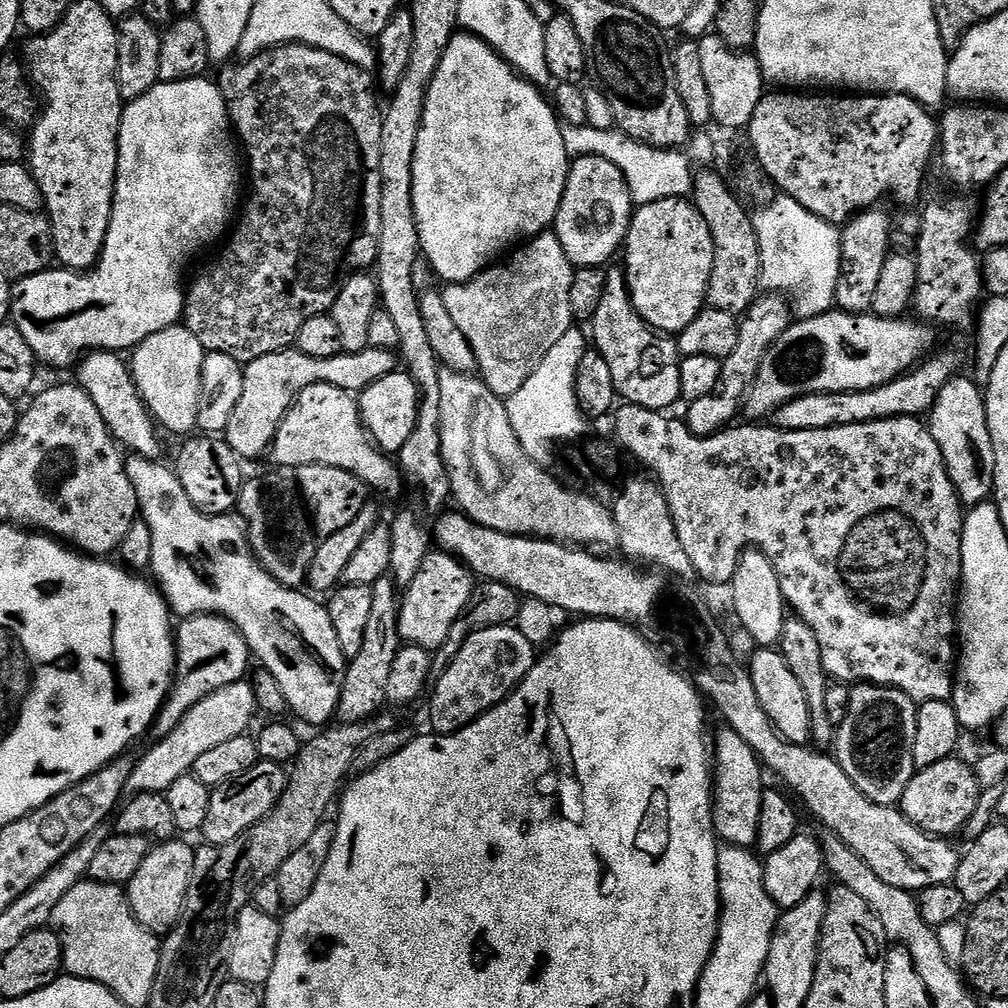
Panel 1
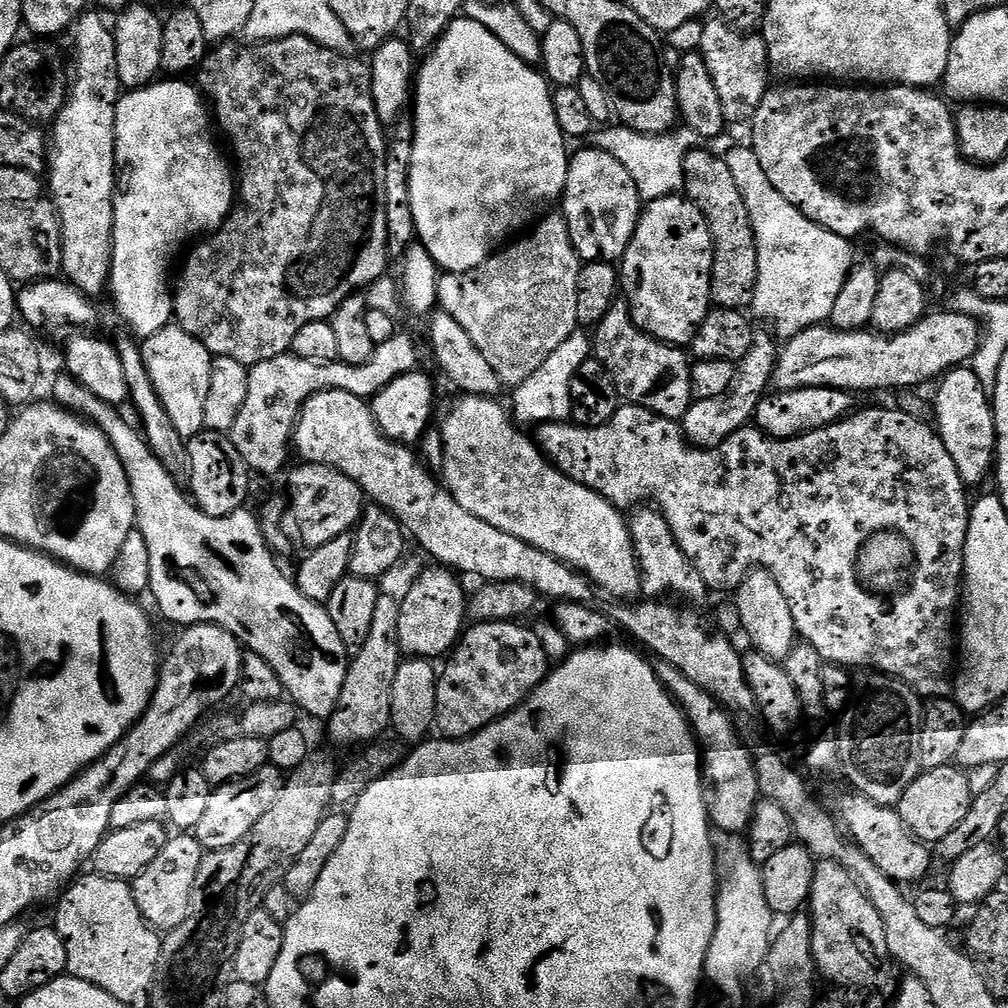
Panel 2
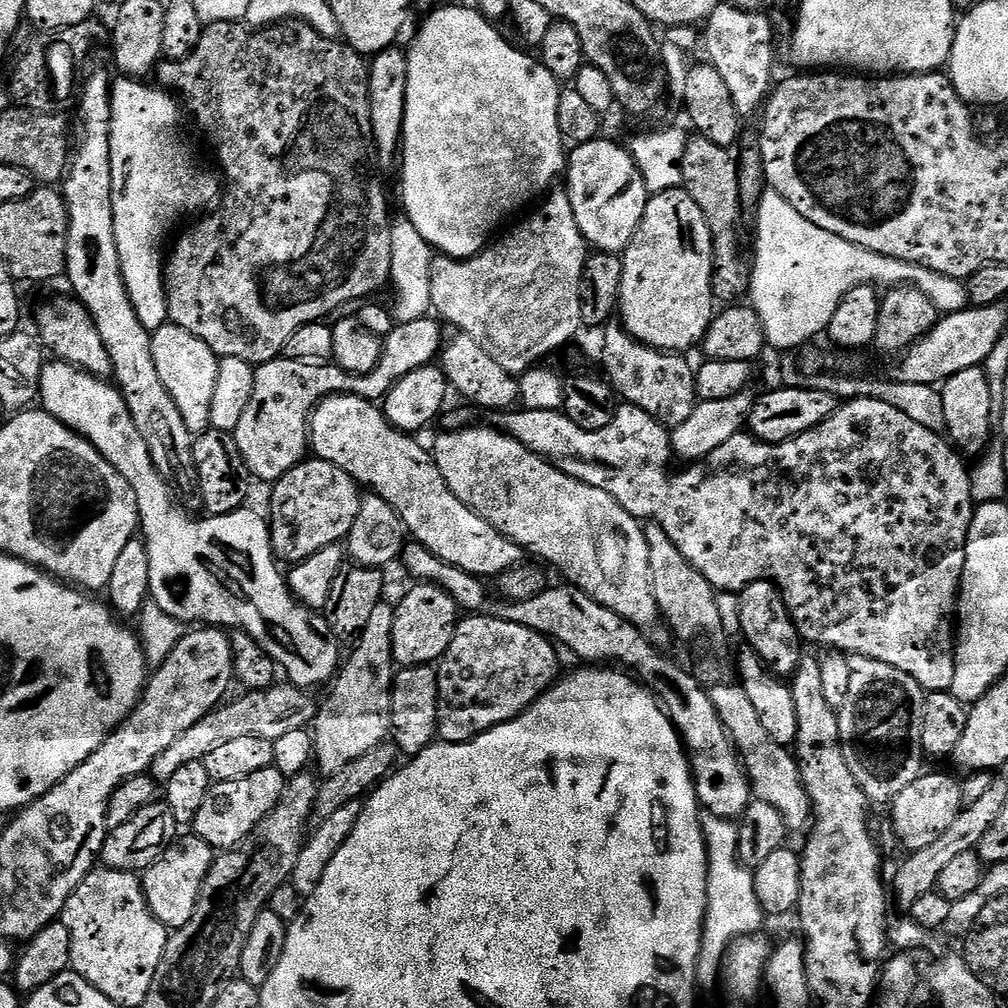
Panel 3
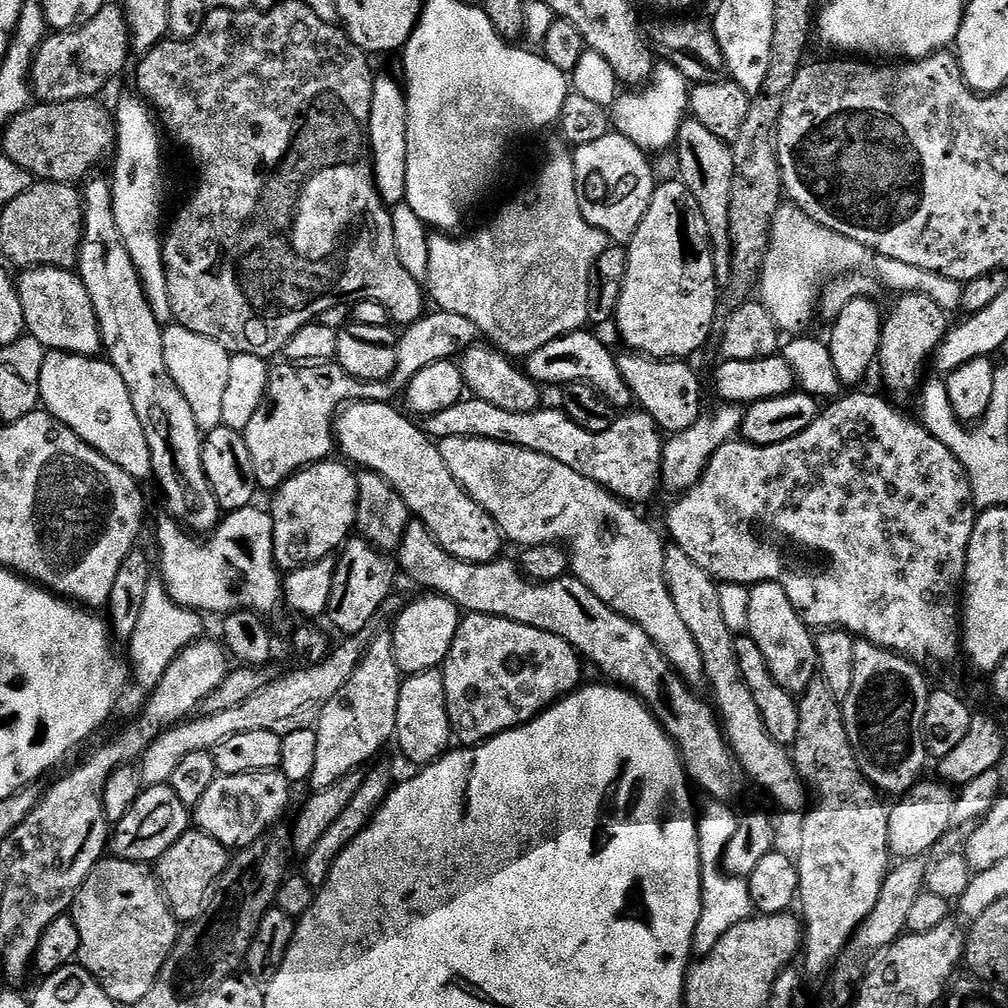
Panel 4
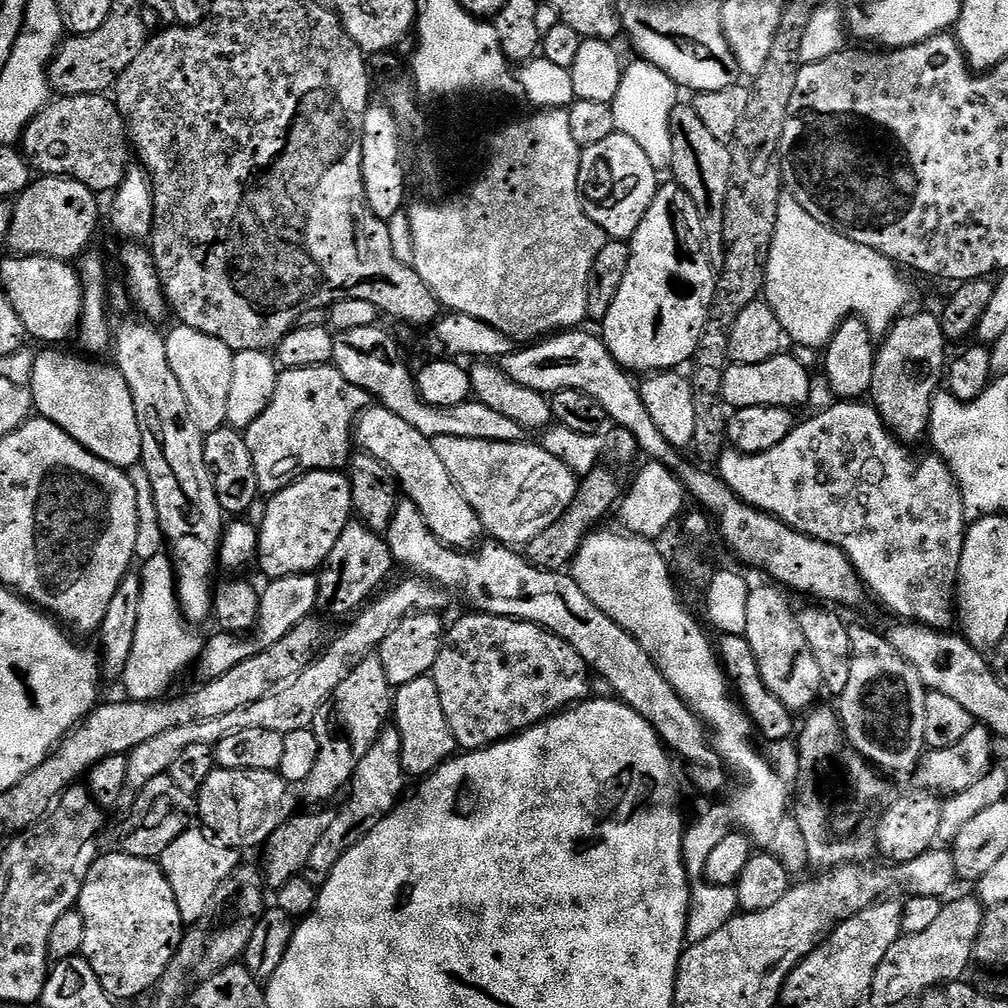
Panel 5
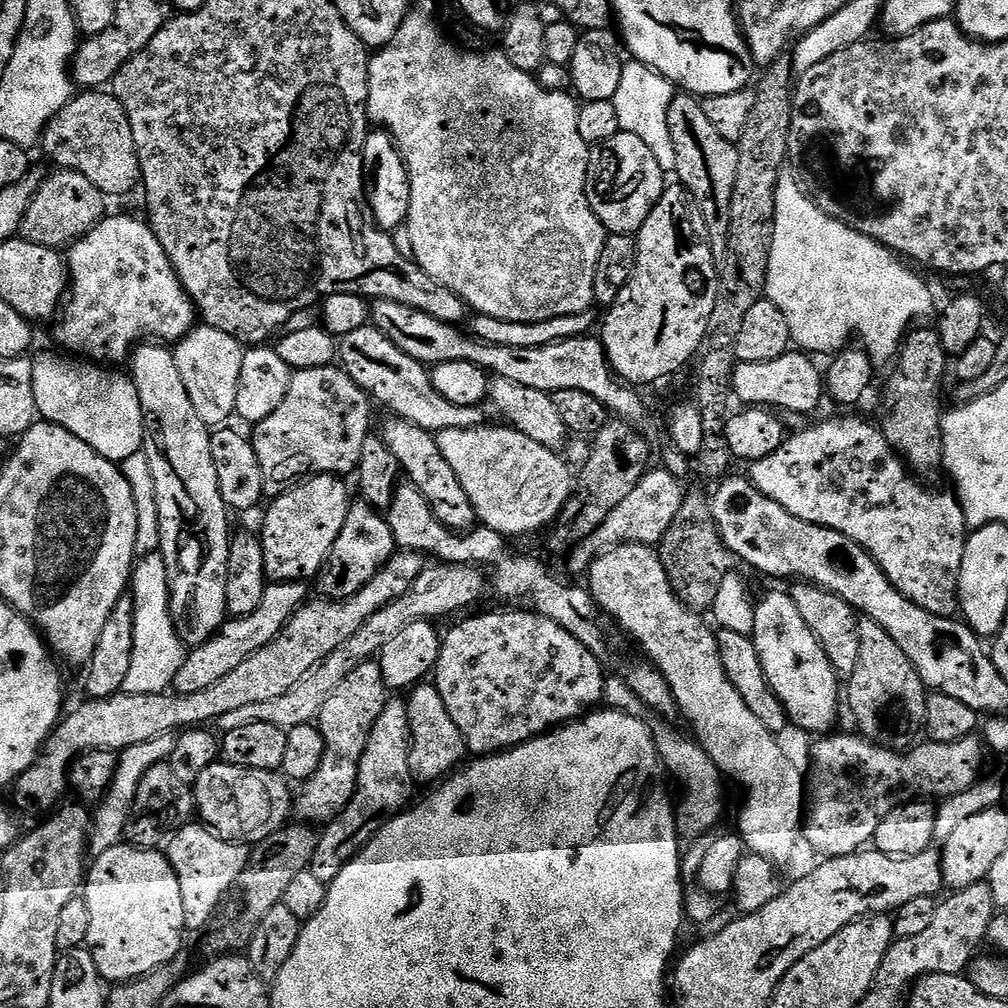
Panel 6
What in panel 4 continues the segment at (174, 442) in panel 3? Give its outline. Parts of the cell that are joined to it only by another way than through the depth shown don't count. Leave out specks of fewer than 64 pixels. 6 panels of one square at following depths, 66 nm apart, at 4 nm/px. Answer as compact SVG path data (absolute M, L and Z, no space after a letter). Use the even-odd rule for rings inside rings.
M89 179L82 188L84 229L75 267L78 269L84 292L90 298L94 306L94 314L100 323L100 343L107 359L116 367L118 374L122 374L122 382L126 382L126 390L130 392L130 402L134 402L134 414L138 414L138 422L142 422L142 430L146 434L146 446L150 450L152 459L152 476L160 483L160 488L164 491L164 500L168 503L167 515L189 533L211 533L212 529L220 523L222 513L210 490L210 482L202 466L200 453L202 433L194 422L194 412L190 410L190 404L186 402L186 398L182 398L182 392L178 390L178 386L166 370L164 351L161 348L164 337L162 324L153 315L152 308L148 305L139 273L133 267L132 259L118 234L118 222L114 222L111 183L107 179L91 180Z

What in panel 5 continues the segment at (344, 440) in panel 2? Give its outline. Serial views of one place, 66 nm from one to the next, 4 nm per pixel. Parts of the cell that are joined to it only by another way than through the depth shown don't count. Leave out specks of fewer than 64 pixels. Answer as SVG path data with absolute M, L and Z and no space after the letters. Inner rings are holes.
M369 406L356 418L354 440L359 451L370 453L392 471L395 483L402 492L404 487L403 495L418 506L422 518L426 518L426 526L430 526L432 533L443 544L468 550L481 543L485 530L478 514L474 514L474 506L466 502L462 490L454 478L450 478L450 470L446 470L442 458L438 458L438 450L434 450L432 441L418 434L410 422L385 408Z

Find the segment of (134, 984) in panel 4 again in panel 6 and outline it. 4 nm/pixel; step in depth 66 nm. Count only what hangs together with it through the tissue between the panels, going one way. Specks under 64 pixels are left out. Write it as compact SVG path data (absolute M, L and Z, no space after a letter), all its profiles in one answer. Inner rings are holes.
M127 842L106 850L95 857L87 869L82 884L82 899L86 902L86 910L90 910L90 934L86 947L94 958L101 981L115 986L137 980L140 976L156 972L185 951L182 886L178 886L178 874L174 874L174 866L170 866L163 851L137 848Z

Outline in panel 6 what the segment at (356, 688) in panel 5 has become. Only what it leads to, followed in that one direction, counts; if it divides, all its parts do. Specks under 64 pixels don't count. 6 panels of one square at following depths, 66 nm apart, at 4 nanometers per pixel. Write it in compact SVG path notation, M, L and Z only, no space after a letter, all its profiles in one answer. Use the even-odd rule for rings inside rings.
M375 659L368 660L358 670L353 670L342 683L334 689L334 694L326 698L318 717L318 727L322 734L324 753L322 762L318 762L318 770L310 774L299 785L294 796L294 816L297 821L307 822L313 826L324 826L339 816L340 811L354 798L358 782L358 766L362 762L362 754L366 750L366 742L370 738L370 730L374 730L374 722L378 722L378 714L388 705L390 689L384 685L382 670Z

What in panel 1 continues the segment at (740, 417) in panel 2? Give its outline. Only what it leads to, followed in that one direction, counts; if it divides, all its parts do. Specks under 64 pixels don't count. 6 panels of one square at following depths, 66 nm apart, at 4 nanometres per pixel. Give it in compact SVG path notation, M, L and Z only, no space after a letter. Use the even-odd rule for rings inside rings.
M779 294L761 295L744 313L740 320L738 346L734 348L734 354L726 357L720 365L720 384L710 394L706 394L706 398L698 398L698 402L687 405L686 423L693 436L712 436L716 432L723 432L735 421L732 419L736 415L741 415L747 398L752 393L764 355L793 320L789 301Z

